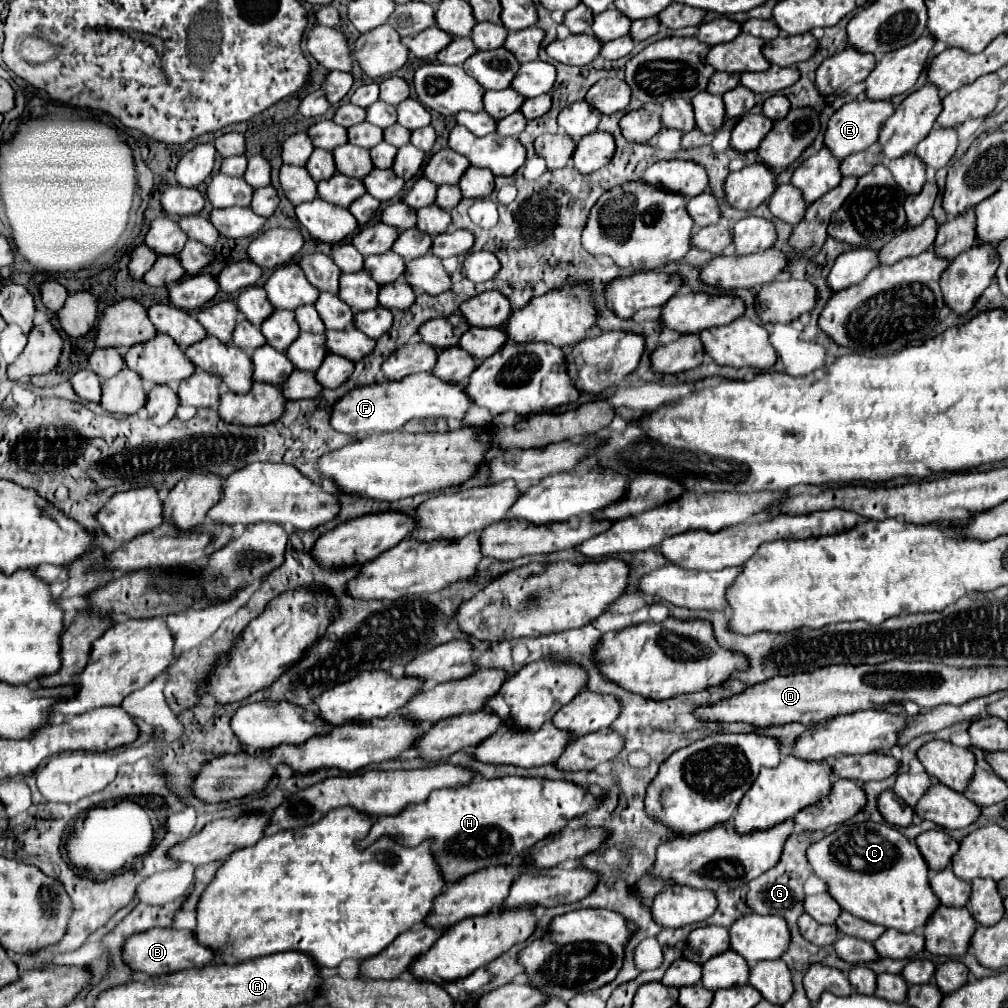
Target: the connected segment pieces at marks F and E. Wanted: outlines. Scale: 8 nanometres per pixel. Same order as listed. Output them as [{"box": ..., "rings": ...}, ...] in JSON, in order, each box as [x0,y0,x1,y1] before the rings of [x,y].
[{"box":[330,374,472,438],"rings":[[[412,374],[398,382],[382,382],[364,388],[354,388],[350,394],[340,398],[334,406],[330,424],[344,434],[354,438],[364,432],[392,432],[402,428],[412,418],[458,418],[464,420],[472,400],[460,384],[448,384],[434,374]]]},{"box":[824,100,894,160],"rings":[[[852,100],[844,104],[830,120],[826,128],[826,138],[824,144],[826,148],[840,160],[844,160],[850,154],[856,154],[868,146],[872,146],[878,140],[880,128],[884,126],[884,120],[892,116],[894,112],[894,102],[892,100]]]}]

